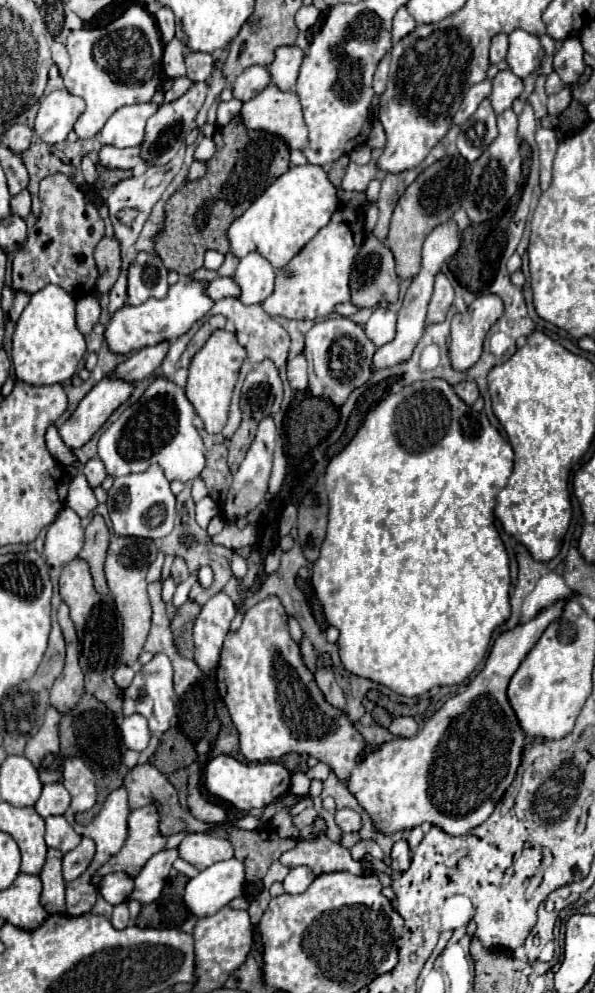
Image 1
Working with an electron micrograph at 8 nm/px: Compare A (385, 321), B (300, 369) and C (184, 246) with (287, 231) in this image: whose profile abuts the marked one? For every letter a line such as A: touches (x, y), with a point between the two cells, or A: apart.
A: apart
B: apart
C: touches (250, 205)

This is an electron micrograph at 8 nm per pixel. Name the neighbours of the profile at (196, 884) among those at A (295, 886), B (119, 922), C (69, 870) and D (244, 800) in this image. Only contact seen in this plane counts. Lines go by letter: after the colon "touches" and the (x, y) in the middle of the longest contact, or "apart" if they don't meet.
A: apart
B: apart
C: apart
D: apart

